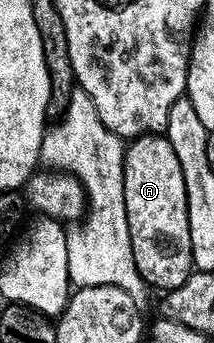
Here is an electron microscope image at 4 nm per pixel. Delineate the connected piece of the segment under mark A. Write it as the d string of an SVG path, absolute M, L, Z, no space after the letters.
M164 134L138 135L125 149L123 165L123 201L127 205L127 225L131 233L131 253L141 278L150 288L162 287L168 293L186 283L193 274L193 254L191 253L191 225L189 224L189 206L187 189L183 181L183 169L175 149L171 149Z

